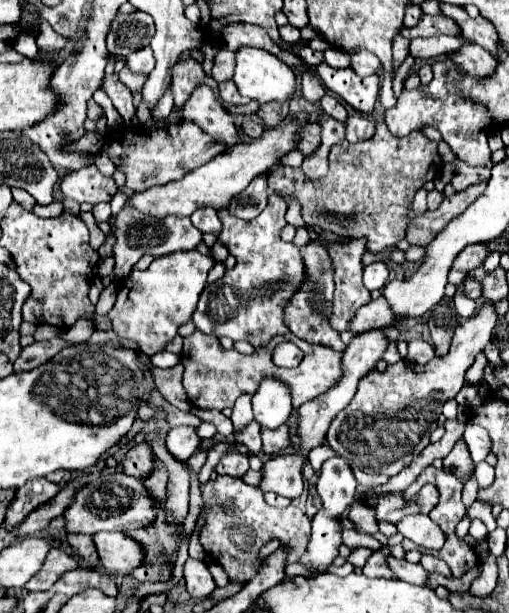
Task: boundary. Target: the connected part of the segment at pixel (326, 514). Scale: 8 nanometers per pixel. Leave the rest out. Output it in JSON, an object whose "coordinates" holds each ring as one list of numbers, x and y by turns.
{"coordinates":[[331,457,323,463,319,481,317,481,317,493,323,501,321,509,315,513,315,517,311,519,311,539,309,545,303,553,303,557,299,559,299,563,311,571,311,575,317,573,327,573,327,567,333,563,333,559,339,555,339,545,341,545,341,531,343,527,339,525,339,517,343,515,343,511,355,501,355,487,357,481,353,477,351,467,347,465,347,461,343,457]]}

